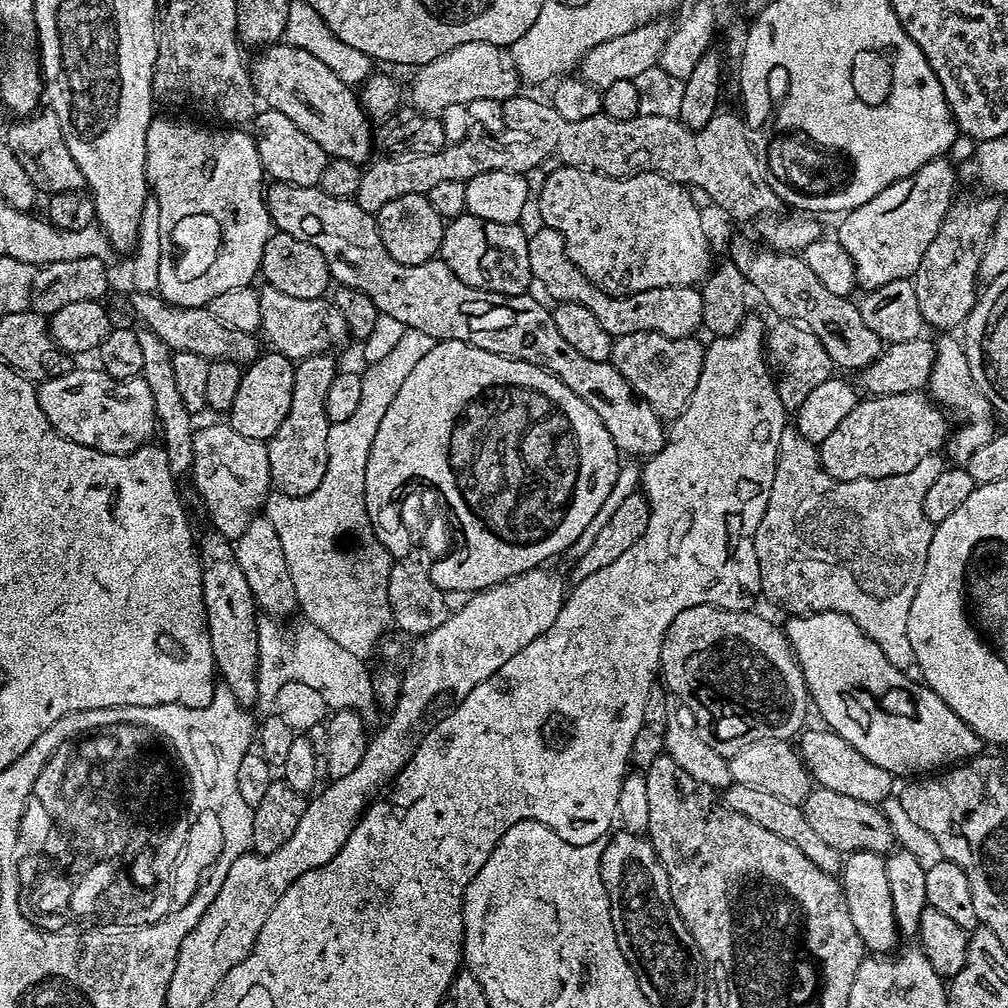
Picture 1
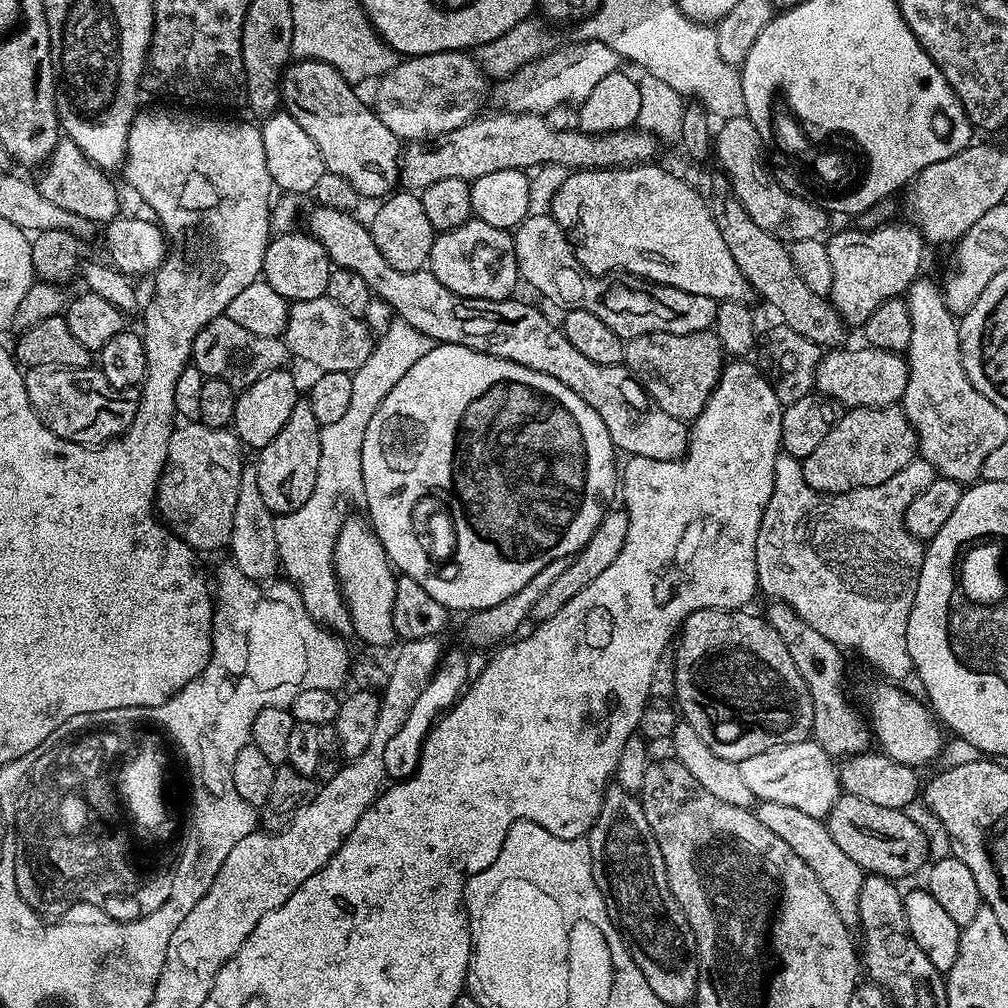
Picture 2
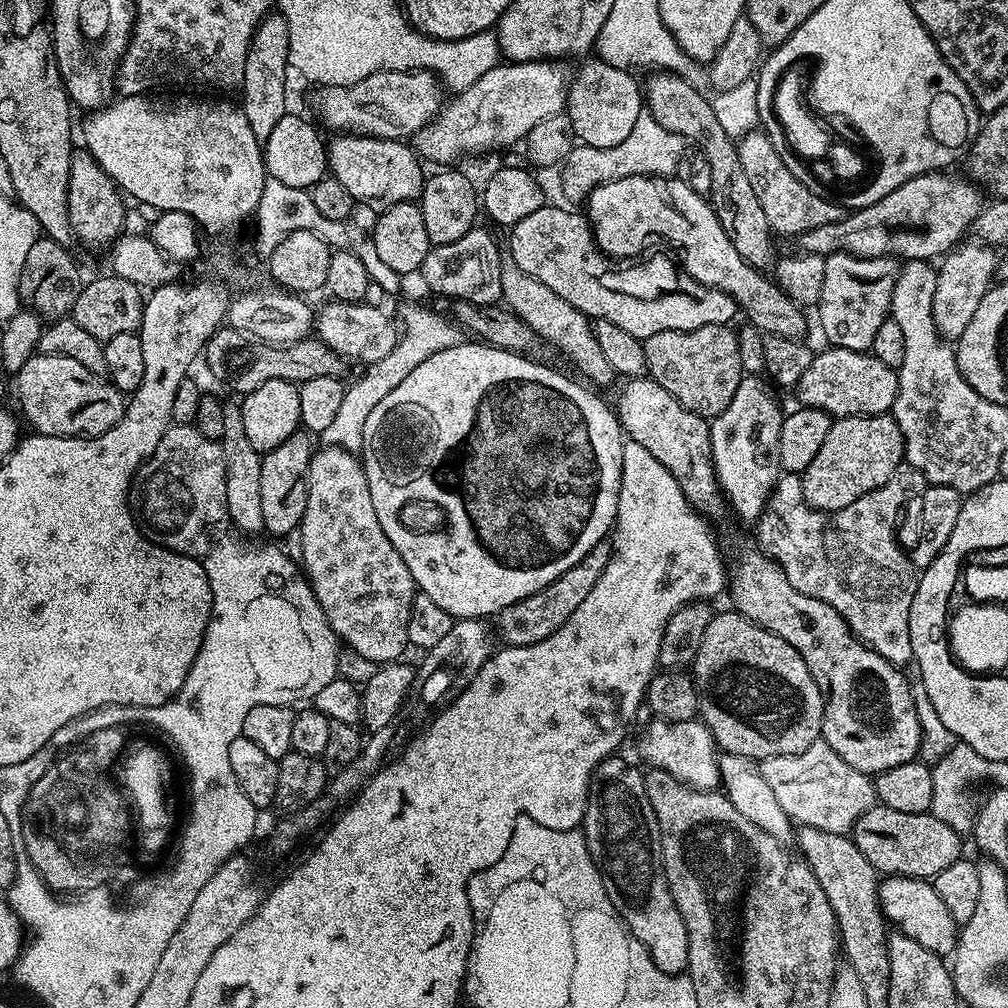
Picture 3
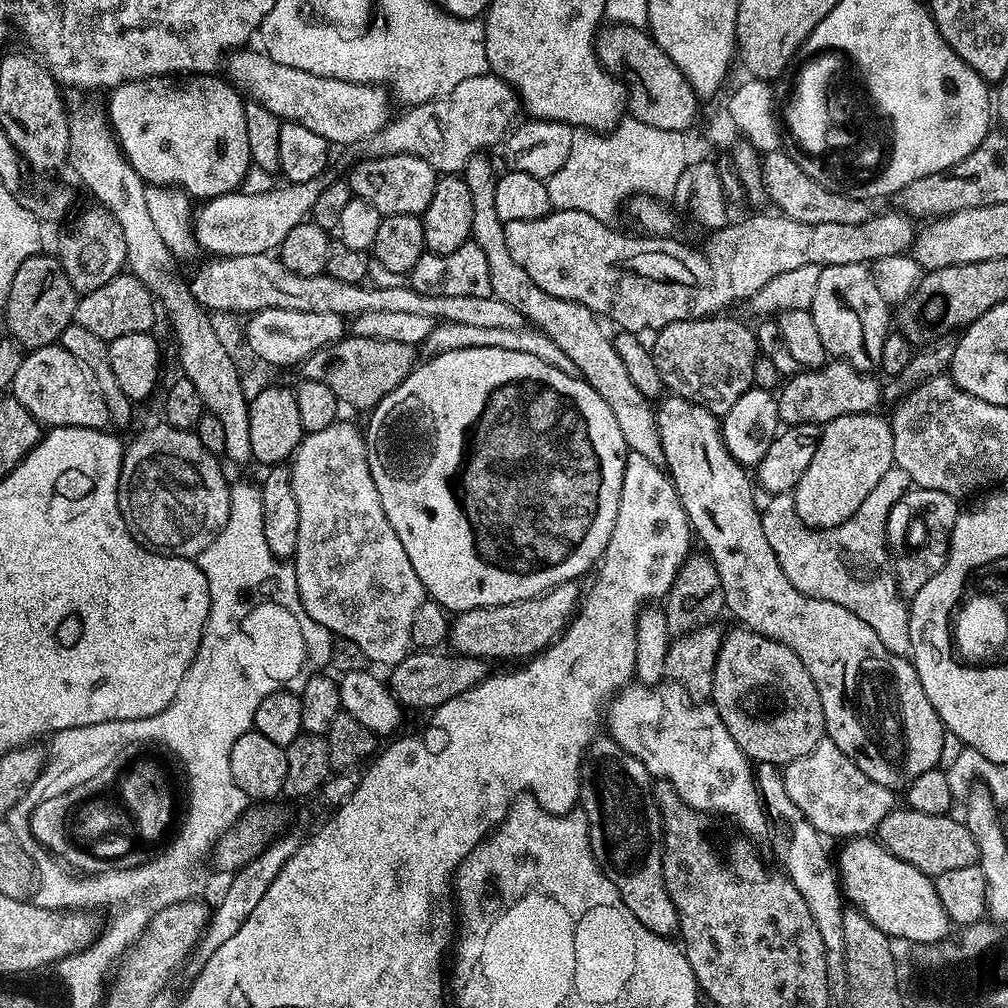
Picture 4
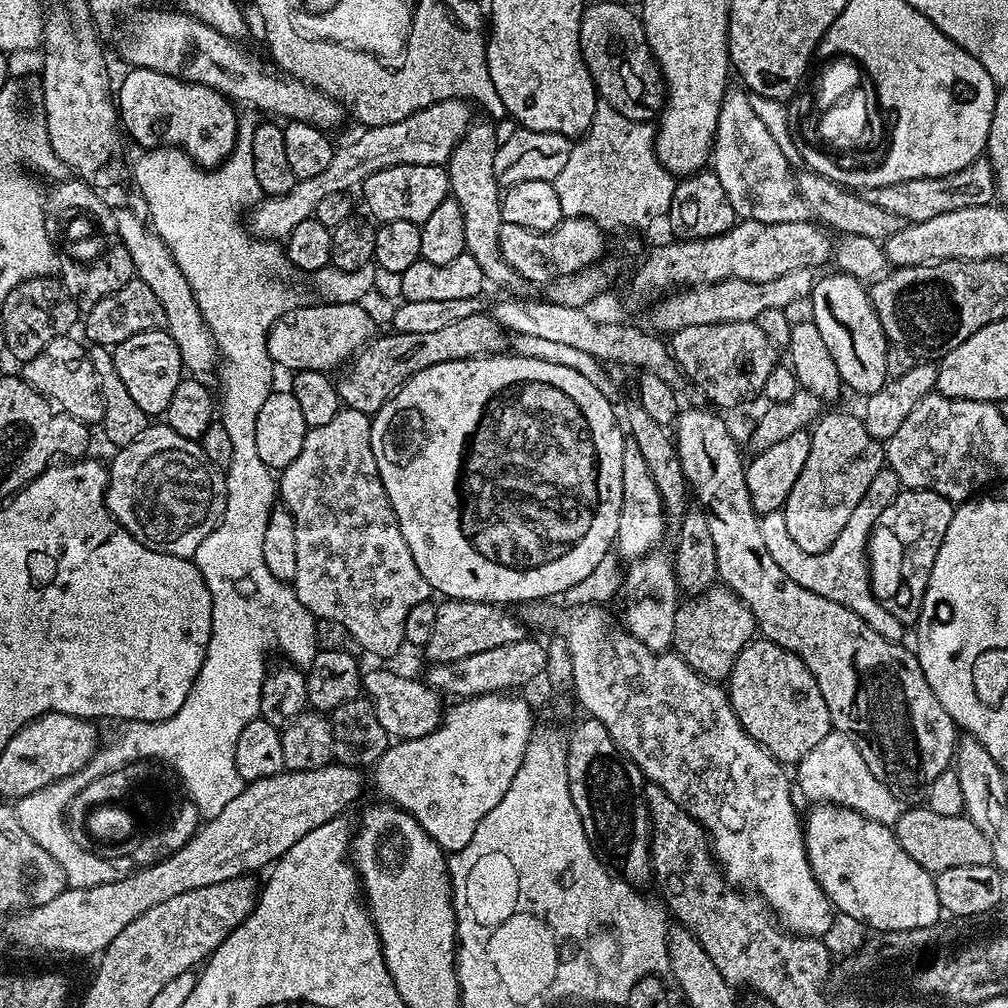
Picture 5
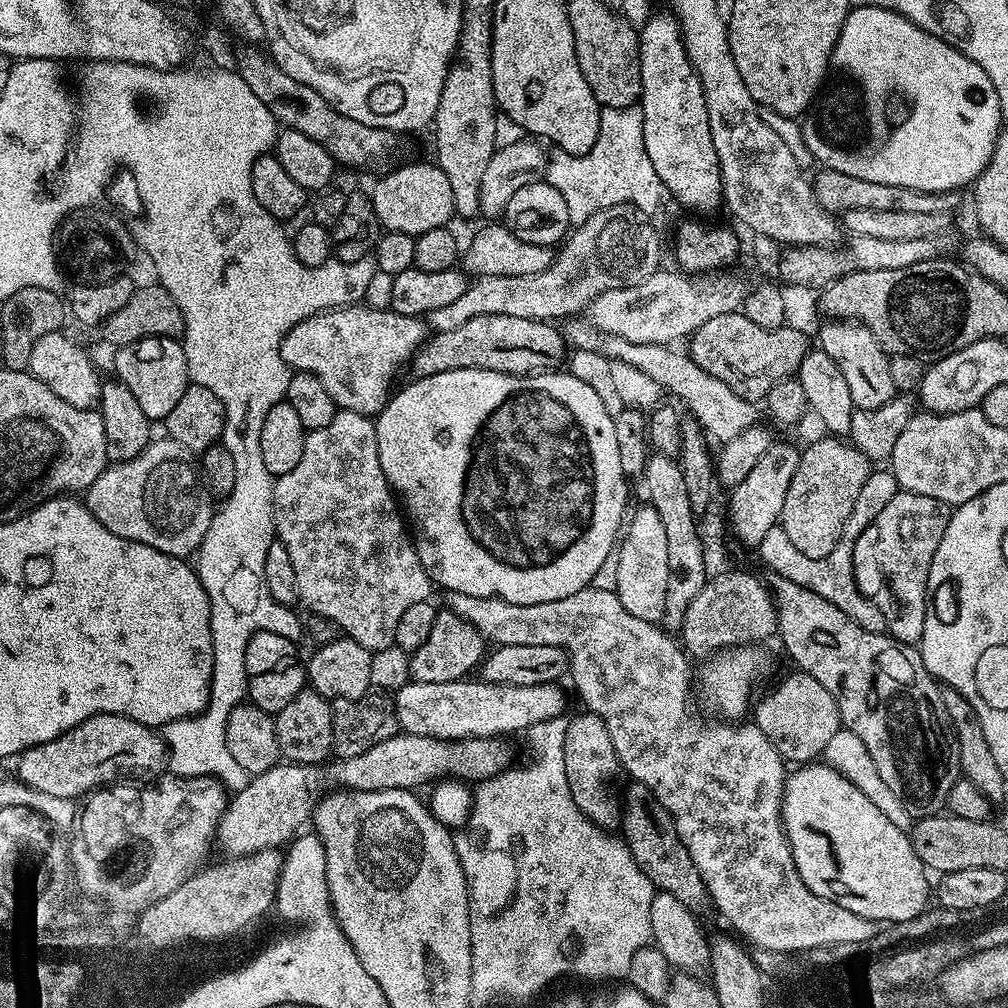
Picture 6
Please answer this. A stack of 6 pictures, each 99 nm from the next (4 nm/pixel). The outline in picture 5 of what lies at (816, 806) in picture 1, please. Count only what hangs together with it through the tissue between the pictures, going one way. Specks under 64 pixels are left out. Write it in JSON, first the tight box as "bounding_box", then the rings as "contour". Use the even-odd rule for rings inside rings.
{"bounding_box":[894,806,992,874],"contour":[[[926,806],[901,811],[898,822],[894,825],[894,831],[902,850],[918,862],[918,866],[925,868],[933,874],[942,870],[950,870],[950,866],[982,866],[992,863],[992,850],[989,839],[974,822],[967,816],[947,816],[946,814],[934,814]]]}

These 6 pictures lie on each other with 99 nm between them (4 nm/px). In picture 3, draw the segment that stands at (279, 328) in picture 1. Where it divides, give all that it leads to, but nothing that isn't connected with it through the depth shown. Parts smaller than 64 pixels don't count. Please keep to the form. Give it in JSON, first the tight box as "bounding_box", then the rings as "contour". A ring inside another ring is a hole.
{"bounding_box":[314,300,398,366],"contour":[[[332,300],[324,309],[314,316],[314,332],[323,344],[330,346],[345,361],[361,360],[367,366],[386,358],[390,350],[394,350],[398,339],[398,324],[395,319],[387,316],[383,307],[366,303],[347,304],[341,300]]]}

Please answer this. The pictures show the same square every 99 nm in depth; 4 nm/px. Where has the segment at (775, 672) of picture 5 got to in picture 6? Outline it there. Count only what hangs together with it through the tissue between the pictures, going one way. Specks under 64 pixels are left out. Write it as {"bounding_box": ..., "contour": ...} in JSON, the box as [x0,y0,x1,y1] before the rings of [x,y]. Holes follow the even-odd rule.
{"bounding_box":[754,670,842,766],"contour":[[[792,670],[789,676],[782,677],[759,700],[760,697],[754,704],[754,723],[762,730],[762,734],[766,734],[766,738],[770,738],[770,742],[774,742],[774,750],[778,750],[780,757],[785,762],[792,763],[793,760],[793,765],[796,766],[803,766],[823,757],[830,738],[834,738],[834,734],[838,734],[838,730],[842,726],[838,702],[834,702],[834,694],[830,694],[830,690],[826,690],[826,686],[822,686],[822,682],[818,682],[818,678],[814,678],[809,672]]]}

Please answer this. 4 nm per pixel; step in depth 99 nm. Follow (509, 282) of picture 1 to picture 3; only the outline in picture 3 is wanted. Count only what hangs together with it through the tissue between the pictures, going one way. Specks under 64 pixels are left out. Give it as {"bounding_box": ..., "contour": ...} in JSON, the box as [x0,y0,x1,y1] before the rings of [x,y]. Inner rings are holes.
{"bounding_box":[418,226,502,305],"contour":[[[483,226],[471,228],[458,242],[449,244],[437,244],[429,248],[426,258],[422,262],[418,276],[428,283],[432,292],[440,296],[453,296],[453,301],[466,304],[495,305],[502,297],[502,262],[500,257],[502,248],[496,245],[496,240]]]}

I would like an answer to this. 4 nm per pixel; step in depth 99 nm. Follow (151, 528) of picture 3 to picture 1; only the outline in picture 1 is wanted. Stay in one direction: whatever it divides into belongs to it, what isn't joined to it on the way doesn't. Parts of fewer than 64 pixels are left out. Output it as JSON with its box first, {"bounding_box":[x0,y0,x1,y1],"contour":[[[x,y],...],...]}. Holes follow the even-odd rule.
{"bounding_box":[192,422,270,542],"contour":[[[227,422],[212,424],[209,428],[197,427],[192,440],[192,484],[201,502],[208,507],[211,527],[225,539],[235,542],[253,515],[265,507],[270,495],[268,445],[262,440],[242,438]]]}

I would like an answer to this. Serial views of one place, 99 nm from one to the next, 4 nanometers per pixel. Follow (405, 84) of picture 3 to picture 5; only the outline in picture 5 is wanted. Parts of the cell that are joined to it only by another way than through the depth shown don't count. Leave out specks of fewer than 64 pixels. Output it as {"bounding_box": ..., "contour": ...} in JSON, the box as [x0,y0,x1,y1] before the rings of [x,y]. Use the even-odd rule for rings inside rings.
{"bounding_box":[120,8,345,130],"contour":[[[156,8],[137,14],[136,21],[128,32],[128,39],[120,44],[125,65],[158,70],[162,74],[176,76],[179,80],[210,86],[233,102],[242,100],[264,112],[284,116],[285,121],[306,122],[325,130],[333,130],[343,122],[345,105],[333,96],[328,96],[302,80],[295,80],[267,63],[264,65],[258,57],[251,56],[246,49],[240,48],[244,46],[237,41],[226,38],[226,34],[210,30],[210,26],[198,22],[183,10],[175,11],[166,12],[162,8]]]}

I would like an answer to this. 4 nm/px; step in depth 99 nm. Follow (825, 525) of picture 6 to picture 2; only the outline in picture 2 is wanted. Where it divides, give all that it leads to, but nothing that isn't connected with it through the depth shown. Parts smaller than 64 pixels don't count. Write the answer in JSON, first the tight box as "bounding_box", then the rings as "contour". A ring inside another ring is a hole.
{"bounding_box":[802,407,917,496],"contour":[[[903,407],[850,408],[837,419],[830,434],[826,434],[826,438],[822,438],[822,442],[818,442],[814,454],[804,457],[802,463],[804,477],[810,487],[824,492],[828,496],[837,496],[843,492],[858,490],[866,486],[878,486],[882,482],[886,482],[886,478],[894,478],[894,474],[898,474],[898,470],[902,470],[902,466],[917,459],[917,456],[916,431],[910,426]]]}

